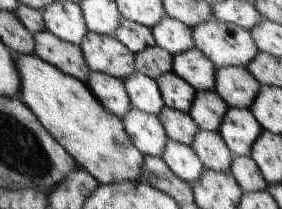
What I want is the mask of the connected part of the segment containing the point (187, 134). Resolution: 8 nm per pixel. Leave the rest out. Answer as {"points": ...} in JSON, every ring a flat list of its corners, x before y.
{"points":[[165,105,158,118,163,124,168,140,192,147,193,140,199,129,188,113,173,110]]}

